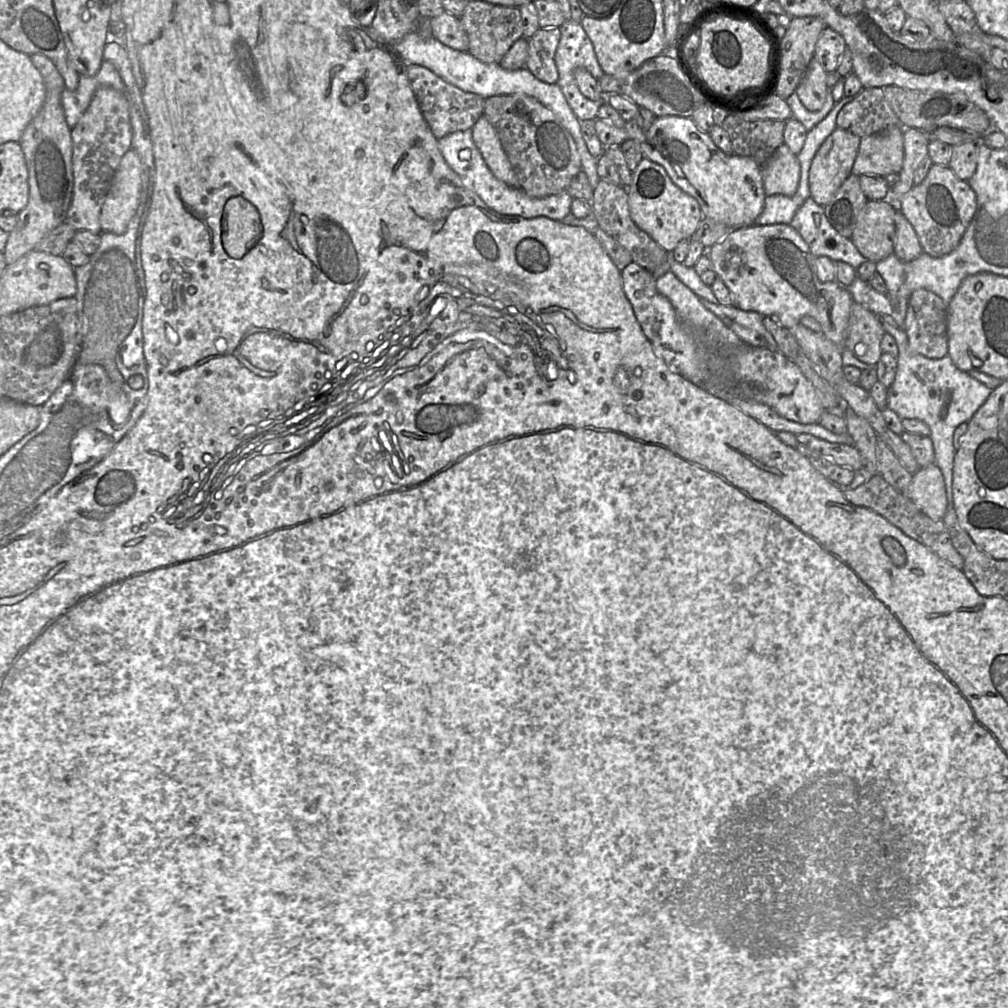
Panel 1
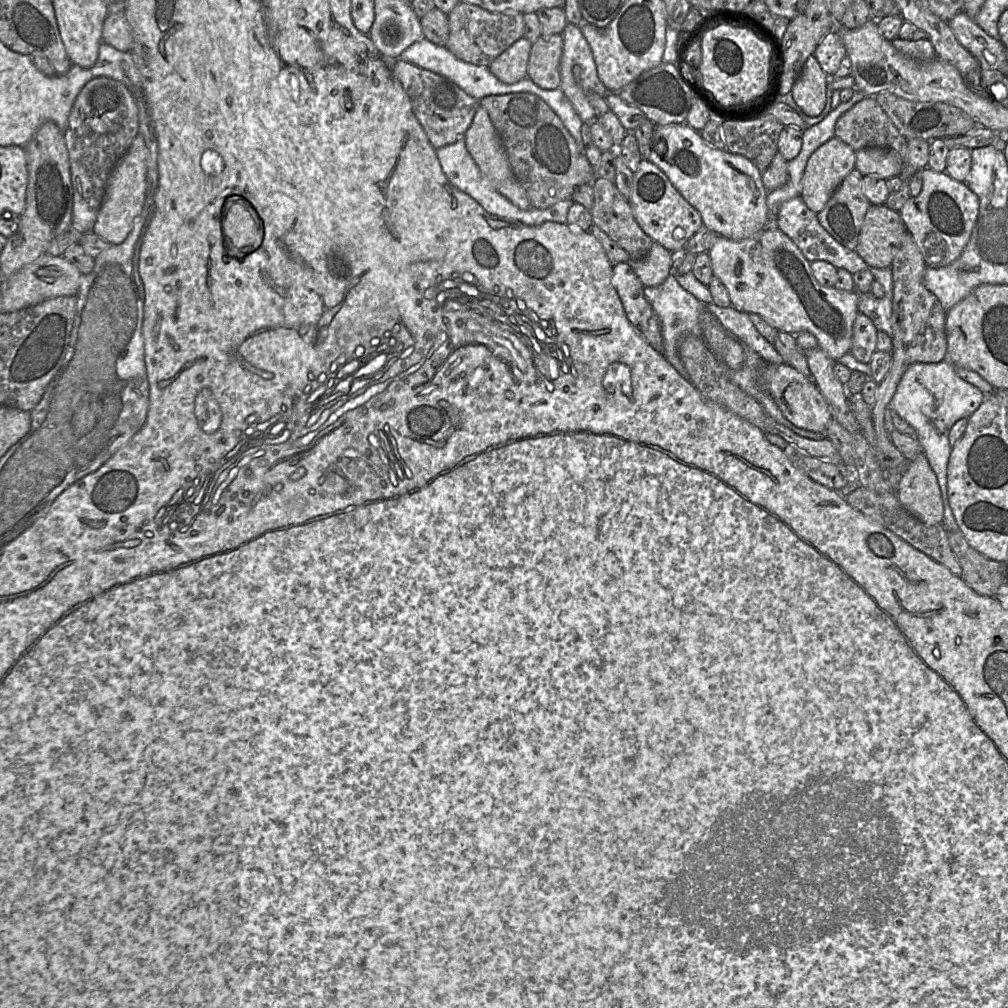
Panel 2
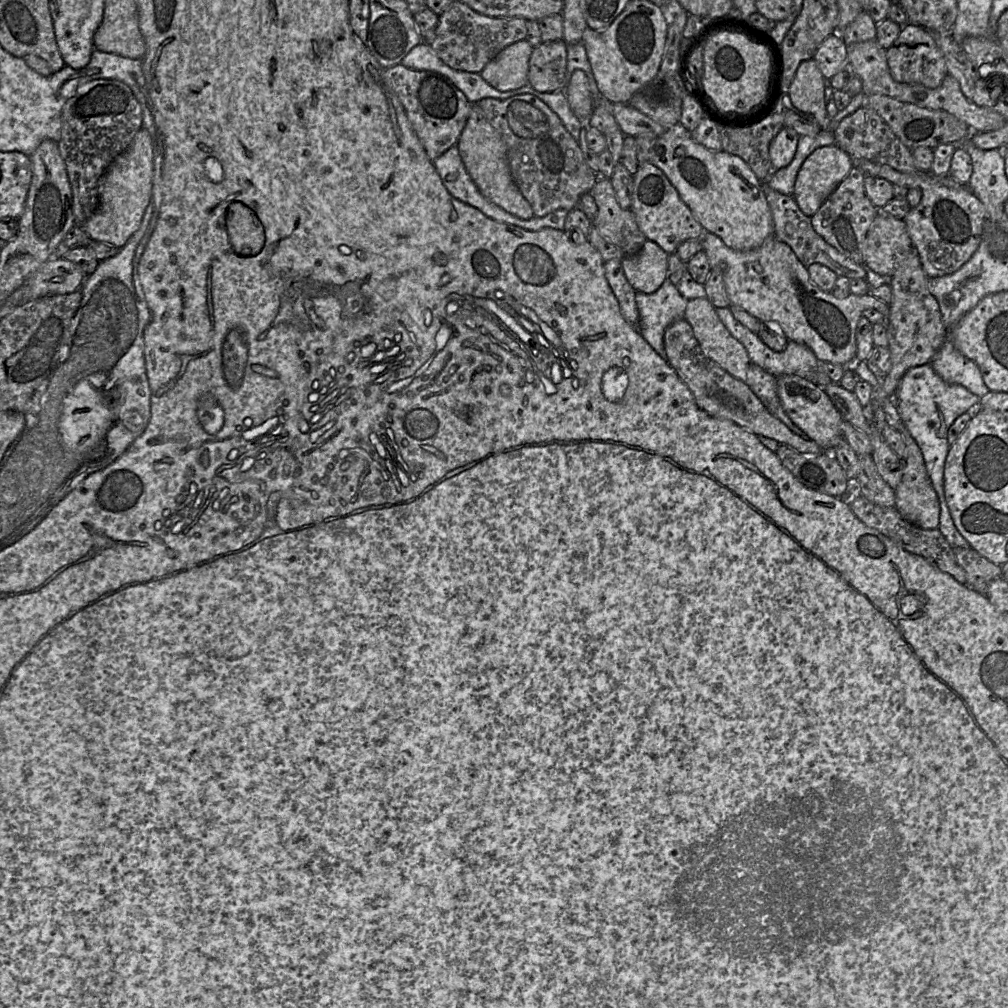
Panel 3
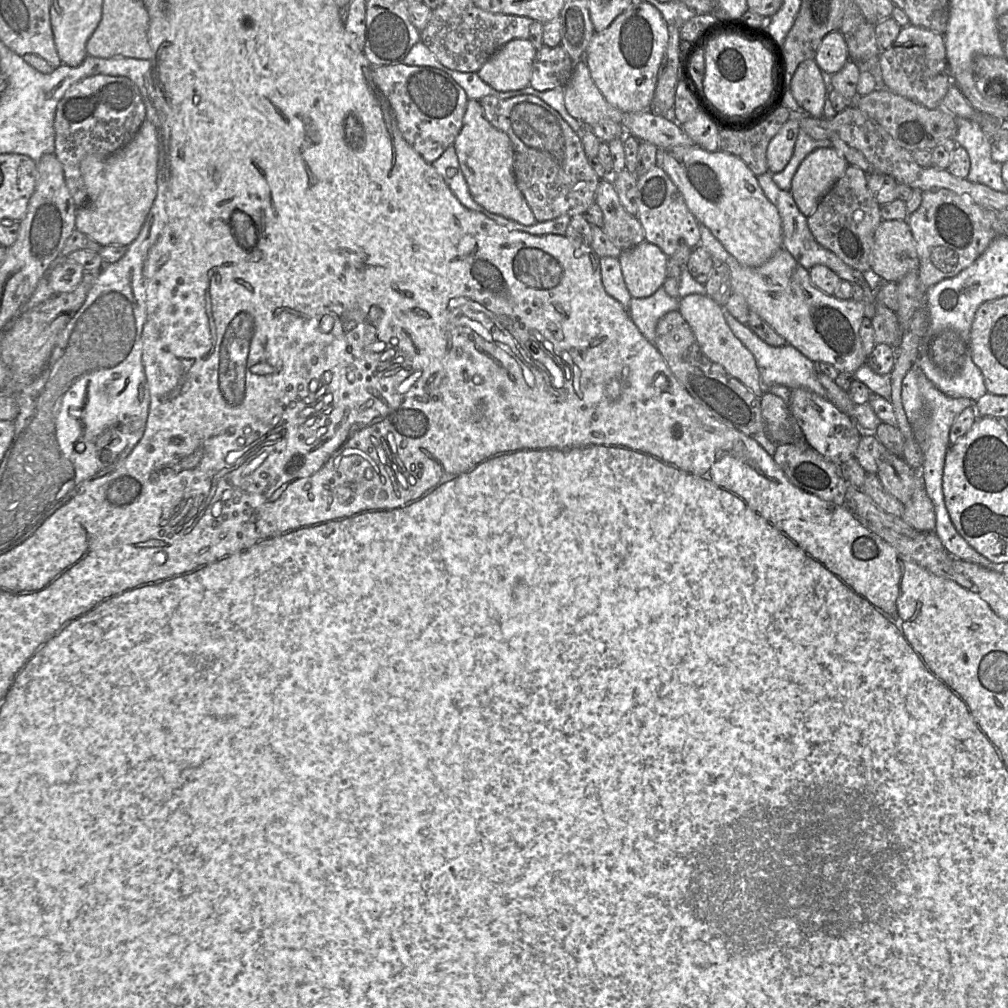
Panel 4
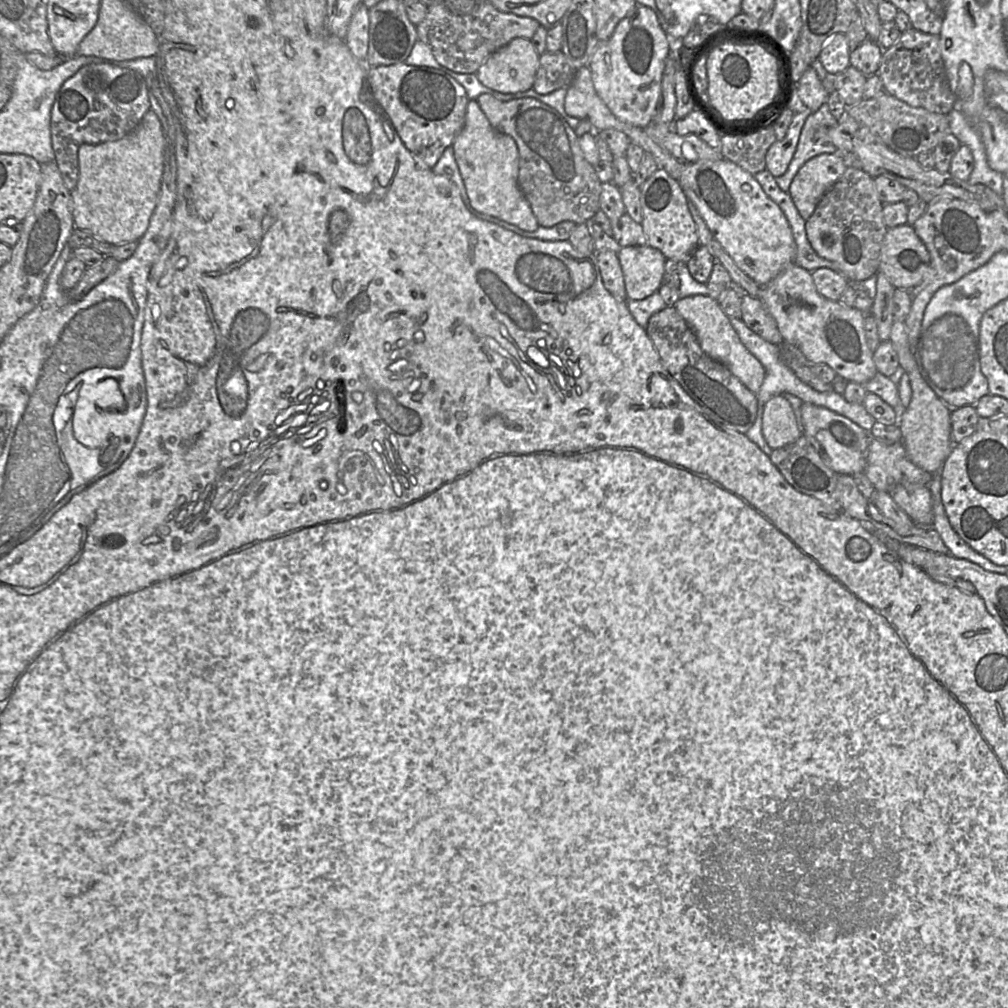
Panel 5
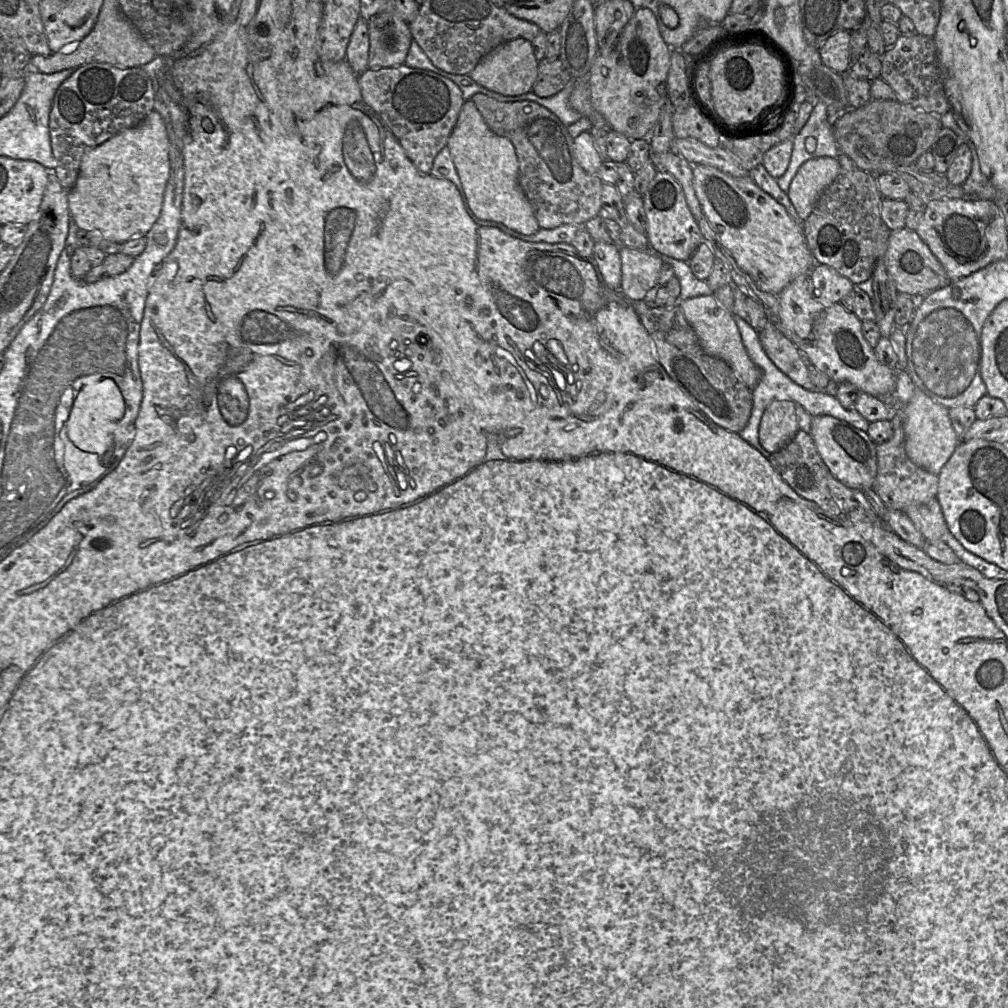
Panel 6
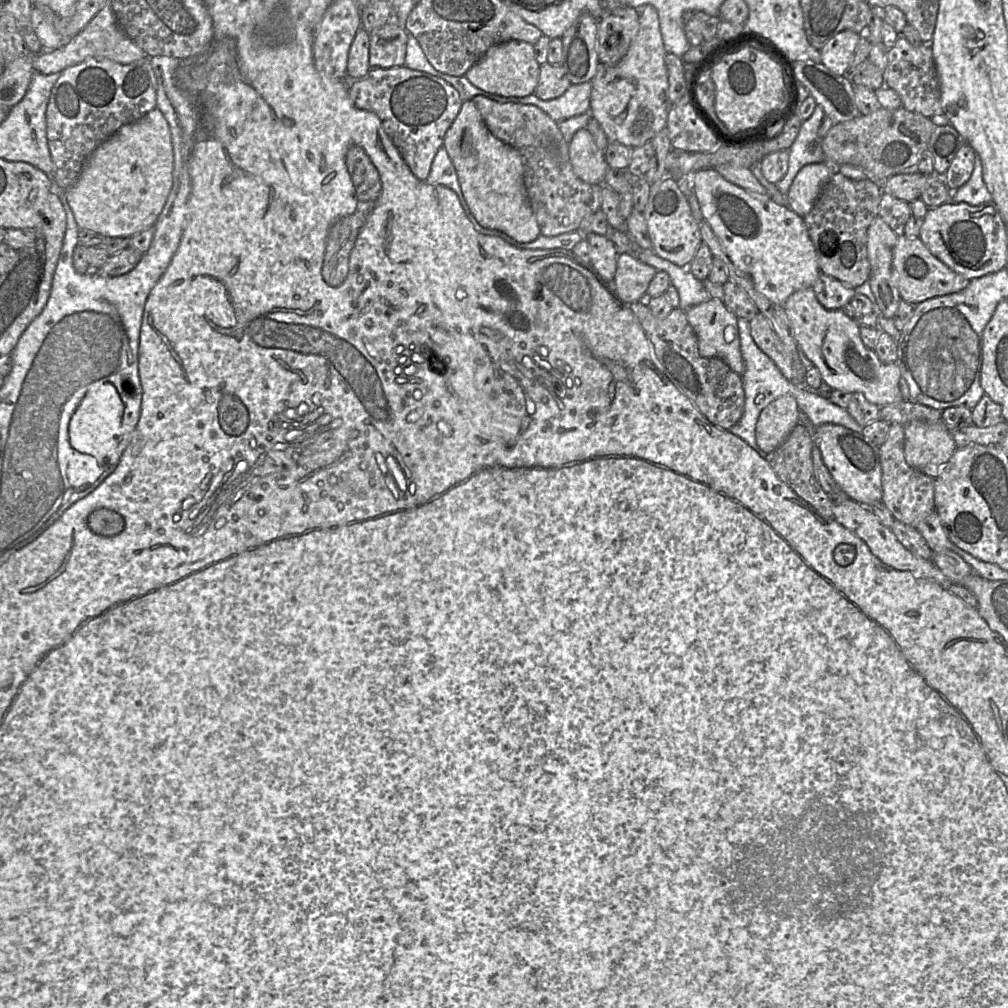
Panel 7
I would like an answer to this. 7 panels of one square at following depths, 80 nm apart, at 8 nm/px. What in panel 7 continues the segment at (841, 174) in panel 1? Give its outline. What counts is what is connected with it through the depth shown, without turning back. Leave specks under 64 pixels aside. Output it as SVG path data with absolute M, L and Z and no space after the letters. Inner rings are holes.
M824 162L803 166L788 191L789 208L804 218L813 208L832 175L830 166Z

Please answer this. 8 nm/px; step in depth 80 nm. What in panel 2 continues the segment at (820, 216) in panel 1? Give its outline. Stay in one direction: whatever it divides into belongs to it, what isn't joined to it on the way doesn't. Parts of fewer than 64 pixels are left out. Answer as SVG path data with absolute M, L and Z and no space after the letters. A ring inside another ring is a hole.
M800 196L780 206L774 225L795 243L809 262L823 260L837 269L844 268L851 274L868 268L856 250L850 250L841 245L821 226L817 213L811 211Z

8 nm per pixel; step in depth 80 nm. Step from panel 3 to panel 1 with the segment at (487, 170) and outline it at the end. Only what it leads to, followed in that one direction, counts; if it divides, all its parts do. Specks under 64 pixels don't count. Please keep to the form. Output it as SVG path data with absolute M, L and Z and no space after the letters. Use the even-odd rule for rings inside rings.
M482 115L471 130L473 141L493 175L511 187L519 187L518 178L499 136L486 116Z

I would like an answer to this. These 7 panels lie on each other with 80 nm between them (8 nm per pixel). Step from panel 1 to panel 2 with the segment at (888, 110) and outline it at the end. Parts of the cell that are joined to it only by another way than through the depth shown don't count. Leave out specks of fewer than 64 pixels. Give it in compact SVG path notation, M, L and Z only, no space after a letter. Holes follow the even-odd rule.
M866 96L838 118L835 136L855 151L866 147L893 149L906 165L908 140L898 131L874 96Z

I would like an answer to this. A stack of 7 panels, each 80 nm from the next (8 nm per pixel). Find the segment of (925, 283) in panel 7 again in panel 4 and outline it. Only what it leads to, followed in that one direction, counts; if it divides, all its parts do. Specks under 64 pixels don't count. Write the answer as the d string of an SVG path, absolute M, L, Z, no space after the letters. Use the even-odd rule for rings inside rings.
M883 220L871 252L871 270L885 282L897 283L920 265L915 240L906 220Z

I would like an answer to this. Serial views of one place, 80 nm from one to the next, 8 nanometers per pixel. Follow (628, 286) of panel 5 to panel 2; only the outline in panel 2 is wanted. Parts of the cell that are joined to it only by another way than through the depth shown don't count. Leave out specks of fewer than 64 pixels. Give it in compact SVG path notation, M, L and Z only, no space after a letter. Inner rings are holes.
M657 242L644 258L630 260L629 264L645 287L661 285L672 273L671 252Z

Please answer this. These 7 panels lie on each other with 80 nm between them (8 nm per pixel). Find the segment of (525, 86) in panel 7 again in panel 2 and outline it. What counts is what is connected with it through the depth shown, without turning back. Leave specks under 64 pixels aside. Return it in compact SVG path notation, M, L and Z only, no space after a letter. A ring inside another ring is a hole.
M522 37L501 53L488 67L505 84L514 84L528 77L527 66L532 43Z

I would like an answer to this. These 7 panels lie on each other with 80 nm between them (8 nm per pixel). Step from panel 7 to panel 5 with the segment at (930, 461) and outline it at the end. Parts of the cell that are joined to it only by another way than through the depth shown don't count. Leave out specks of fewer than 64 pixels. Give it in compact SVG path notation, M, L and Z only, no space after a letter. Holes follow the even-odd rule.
M913 367L907 375L911 384L912 397L899 420L902 443L909 460L914 465L929 473L934 473L941 469L954 445L951 431L952 409L927 385L918 367Z

